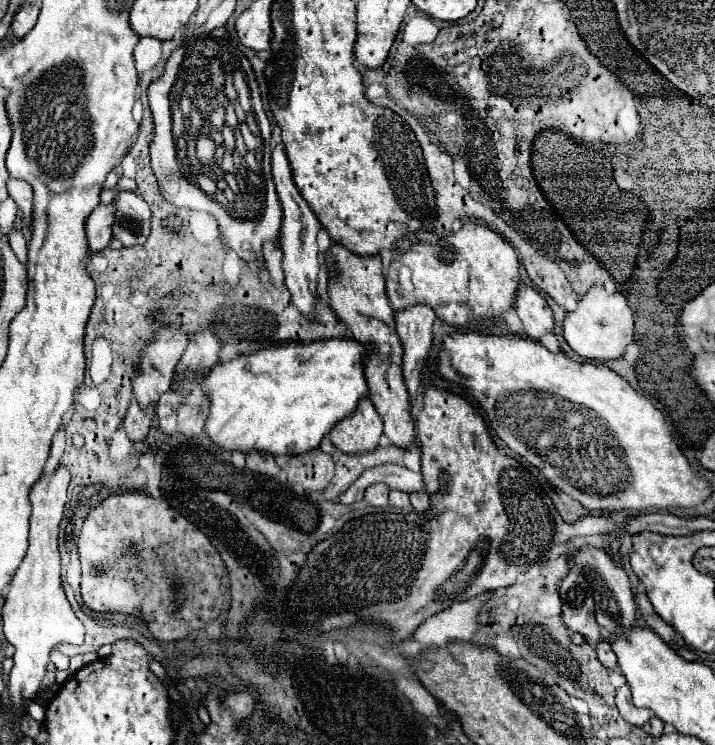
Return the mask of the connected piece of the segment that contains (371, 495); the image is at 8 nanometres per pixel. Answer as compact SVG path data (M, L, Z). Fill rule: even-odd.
M374 483L374 485L370 485L370 487L366 489L364 499L366 499L370 505L374 505L374 507L386 507L386 505L388 505L388 493L390 493L388 485Z

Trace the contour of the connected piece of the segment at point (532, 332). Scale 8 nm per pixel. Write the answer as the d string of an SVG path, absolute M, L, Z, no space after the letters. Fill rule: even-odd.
M520 285L516 297L516 313L524 323L524 331L534 339L540 339L542 335L554 331L552 309L548 307L546 299L532 287Z

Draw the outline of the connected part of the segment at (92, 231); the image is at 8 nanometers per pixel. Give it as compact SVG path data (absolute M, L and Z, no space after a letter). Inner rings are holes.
M98 205L86 219L88 253L104 251L112 239L112 205Z

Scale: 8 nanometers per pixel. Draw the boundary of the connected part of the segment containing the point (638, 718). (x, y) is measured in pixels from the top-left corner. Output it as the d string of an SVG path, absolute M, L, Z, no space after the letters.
M622 685L622 687L616 691L616 707L618 707L620 715L622 715L628 723L638 725L638 727L642 727L644 723L648 723L650 717L652 717L652 711L650 711L650 709L638 709L638 707L634 707L628 685Z

